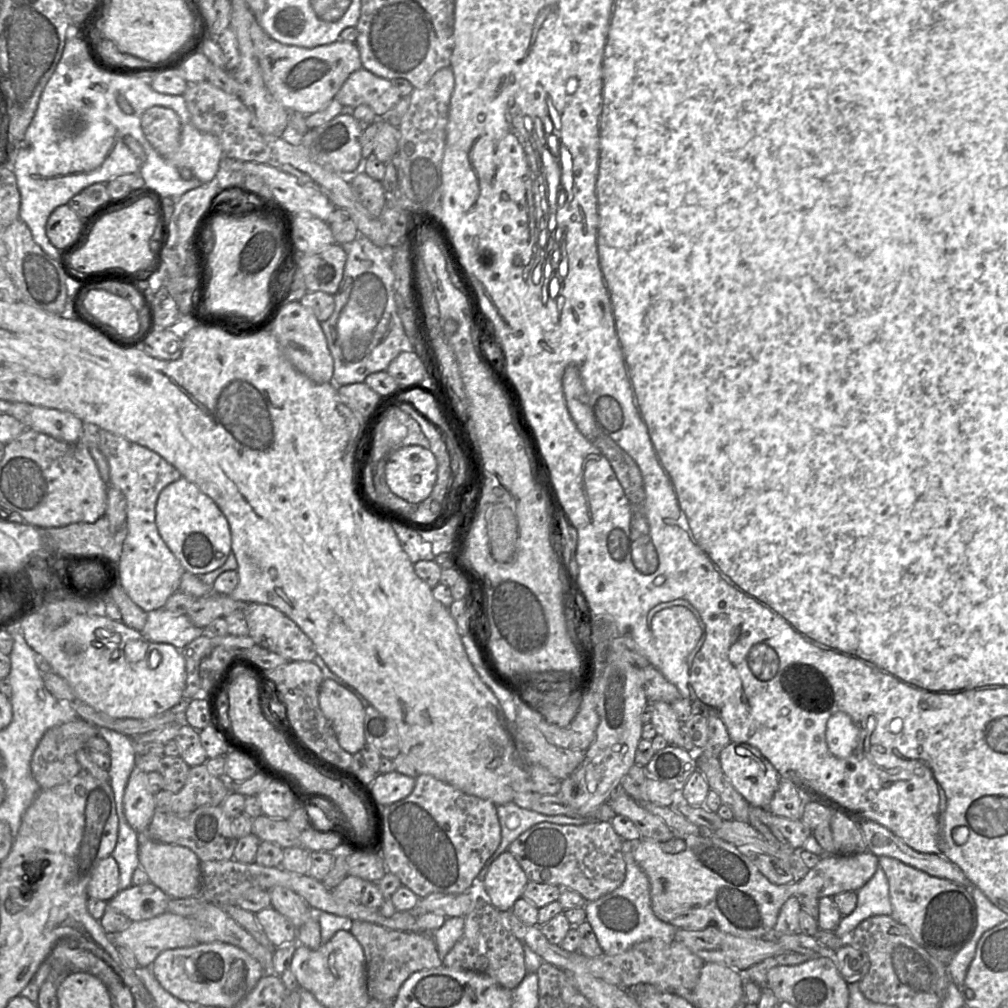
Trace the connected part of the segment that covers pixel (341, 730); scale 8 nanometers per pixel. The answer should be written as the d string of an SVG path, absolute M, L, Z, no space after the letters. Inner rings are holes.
M324 679L320 685L318 701L339 745L350 754L359 752L366 741L365 708L358 698L332 679Z

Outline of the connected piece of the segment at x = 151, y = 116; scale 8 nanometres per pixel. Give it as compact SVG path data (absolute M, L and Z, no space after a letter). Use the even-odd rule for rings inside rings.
M152 106L143 113L141 128L148 142L162 157L176 153L180 145L181 122L175 111Z

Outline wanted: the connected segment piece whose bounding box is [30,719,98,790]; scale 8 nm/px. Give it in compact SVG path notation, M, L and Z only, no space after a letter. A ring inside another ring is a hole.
M78 719L54 726L45 732L32 755L30 764L32 776L42 790L64 784L79 774L80 766L76 752L85 748L87 741L97 735L97 728L84 719Z

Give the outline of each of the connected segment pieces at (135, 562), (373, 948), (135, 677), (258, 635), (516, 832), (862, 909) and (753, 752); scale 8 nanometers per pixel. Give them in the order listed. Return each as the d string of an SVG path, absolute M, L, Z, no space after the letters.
M95 429L96 446L104 455L110 471L109 486L119 489L126 499L125 539L118 562L119 584L130 599L143 611L164 607L167 599L179 589L185 569L159 535L155 523L156 502L161 490L181 478L180 472L153 451L103 429Z
M354 920L350 932L363 948L370 999L393 1000L402 984L415 972L442 965L432 932L403 932L367 921Z
M38 612L20 620L21 631L27 644L43 658L52 672L67 681L76 696L96 711L118 719L148 719L171 709L180 703L186 684L185 659L181 651L168 643L148 642L145 657L129 662L125 657L125 645L130 640L146 640L121 620L110 619L105 614L80 614L71 617L54 629L45 626L44 616Z
M247 603L244 615L248 625L248 635L255 644L275 652L287 661L312 661L317 655L310 638L284 613L268 604Z
M513 802L496 805L497 817L501 828L501 841L492 854L486 861L486 866L483 871L477 876L477 881L484 881L486 873L492 862L504 851L506 851L520 834L528 830L530 827L542 823L549 822L555 824L571 824L581 825L593 821L600 821L594 818L572 818L565 815L545 815L517 806Z
M878 866L871 879L857 891L857 904L854 911L842 916L833 932L840 939L848 939L857 925L865 919L891 914L888 879L882 867Z
M730 742L719 754L723 773L733 788L750 806L767 808L779 786L780 777L774 766L754 746L743 742Z

